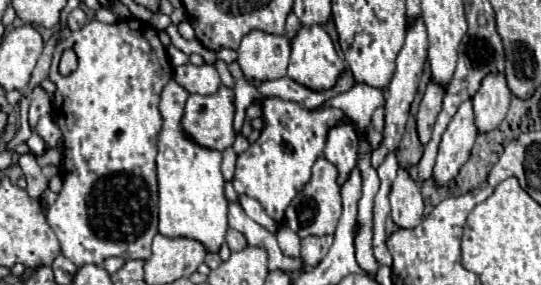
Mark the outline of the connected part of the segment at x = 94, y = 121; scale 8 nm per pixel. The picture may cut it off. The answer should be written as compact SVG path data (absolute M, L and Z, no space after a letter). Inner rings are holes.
M124 18L124 20L118 20L116 24L102 24L98 20L92 20L92 22L84 24L80 30L72 32L70 38L62 40L56 46L48 78L56 84L56 92L54 92L54 98L52 98L52 106L54 106L52 118L58 124L58 128L62 130L62 136L64 136L64 152L62 152L64 158L62 158L62 164L60 164L64 186L62 186L56 202L48 208L46 220L48 220L50 228L58 236L58 242L62 246L62 254L68 260L72 260L76 266L80 266L80 264L98 264L100 266L110 256L148 258L150 256L152 238L158 232L158 206L156 206L156 202L158 202L158 186L156 186L156 164L154 164L154 158L156 158L156 136L158 136L160 124L162 124L162 116L158 112L158 100L160 100L160 92L162 92L164 84L168 84L168 80L172 78L172 62L170 62L170 58L166 54L166 48L160 44L158 34L146 22L142 22L142 20ZM66 48L74 48L74 52L78 56L78 68L70 76L60 76L58 74L58 60L60 60L60 56L62 56L62 52Z

